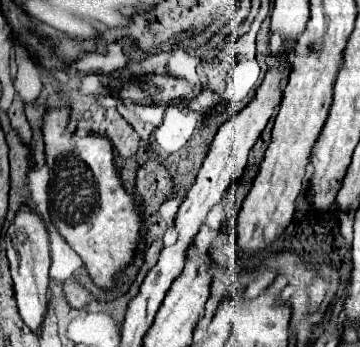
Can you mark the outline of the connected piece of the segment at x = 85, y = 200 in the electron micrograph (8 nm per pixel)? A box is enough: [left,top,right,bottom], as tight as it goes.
[44,110,140,288]

